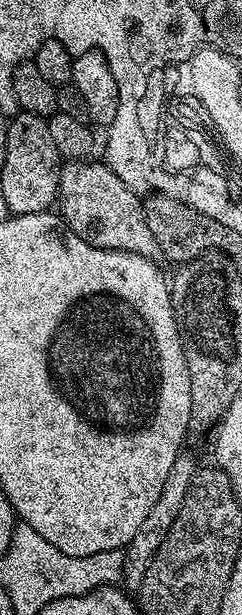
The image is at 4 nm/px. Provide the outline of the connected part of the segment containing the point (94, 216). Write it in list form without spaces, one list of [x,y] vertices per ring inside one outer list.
[[[95,158],[68,159],[60,167],[57,212],[69,228],[93,246],[148,258],[160,255],[157,238],[153,238],[145,223],[140,193],[125,186],[106,162],[98,164]]]

